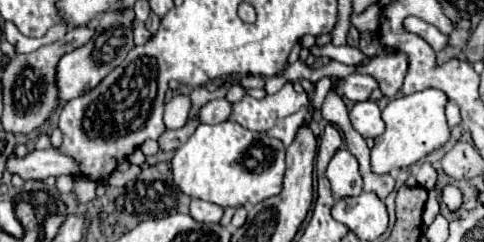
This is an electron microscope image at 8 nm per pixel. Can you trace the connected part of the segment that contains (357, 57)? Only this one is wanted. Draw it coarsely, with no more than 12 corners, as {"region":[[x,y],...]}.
{"region":[[313,45],[309,53],[343,65],[363,65],[370,59],[357,47]]}

